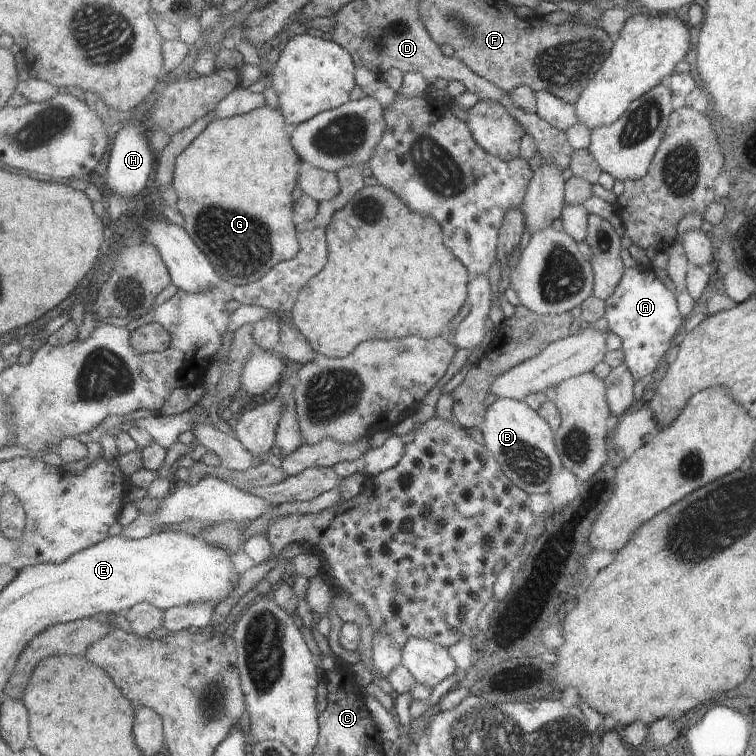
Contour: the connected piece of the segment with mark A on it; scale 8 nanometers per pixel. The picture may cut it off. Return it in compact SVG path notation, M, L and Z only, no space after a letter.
M624 268L617 292L607 300L606 320L608 329L617 335L623 352L623 364L629 369L633 382L647 381L661 356L665 354L671 336L684 319L677 312L675 296L661 284L653 272L639 272L635 268Z

